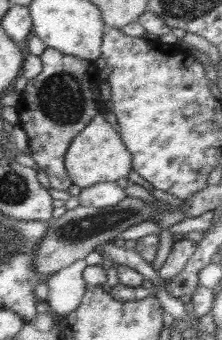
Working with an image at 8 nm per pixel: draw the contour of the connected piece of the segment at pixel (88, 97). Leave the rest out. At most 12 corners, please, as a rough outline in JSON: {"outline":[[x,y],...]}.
{"outline":[[46,47],[16,107],[55,191],[72,140],[102,111],[94,62]]}

